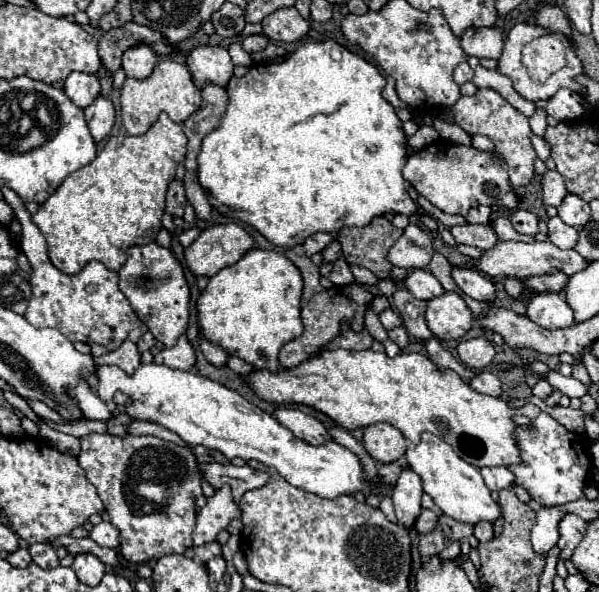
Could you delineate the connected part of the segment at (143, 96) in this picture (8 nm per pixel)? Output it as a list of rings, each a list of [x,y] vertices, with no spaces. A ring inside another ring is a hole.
[[[162,59],[150,77],[138,81],[138,79],[126,79],[120,89],[120,115],[122,125],[130,135],[144,135],[152,123],[158,119],[160,113],[168,113],[174,123],[184,123],[198,107],[200,107],[202,95],[200,89],[192,83],[192,75],[186,65],[176,63],[172,59]]]

